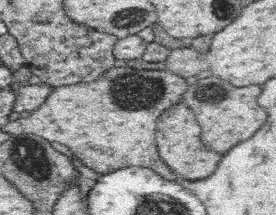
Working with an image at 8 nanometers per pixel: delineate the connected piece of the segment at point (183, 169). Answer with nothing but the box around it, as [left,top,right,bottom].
[156,100,218,181]

